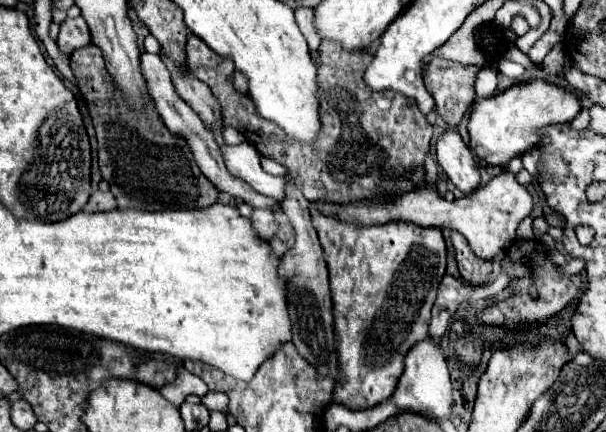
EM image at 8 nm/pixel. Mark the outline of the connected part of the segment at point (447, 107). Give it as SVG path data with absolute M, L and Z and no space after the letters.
M434 57L424 69L426 89L436 99L436 113L450 125L456 127L468 107L474 103L476 75L482 67L460 65L442 57Z

